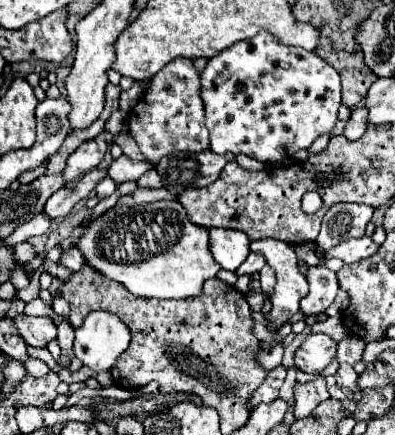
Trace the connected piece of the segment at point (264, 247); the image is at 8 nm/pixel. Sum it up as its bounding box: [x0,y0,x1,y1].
[250,239,308,331]

